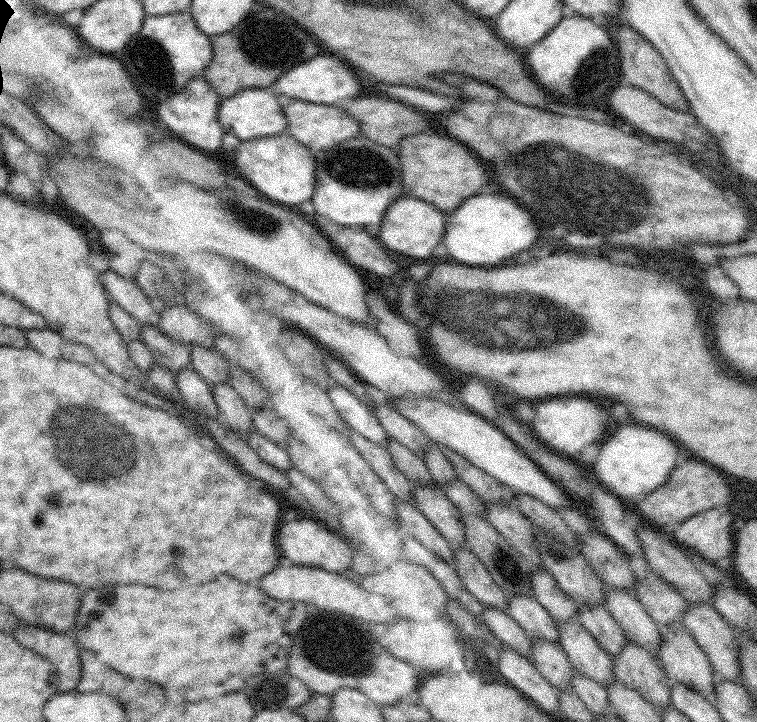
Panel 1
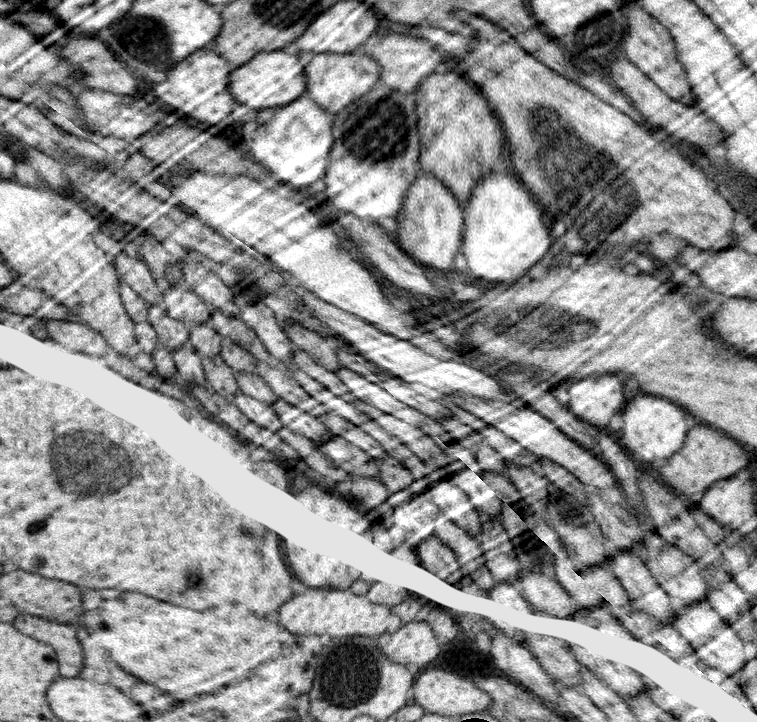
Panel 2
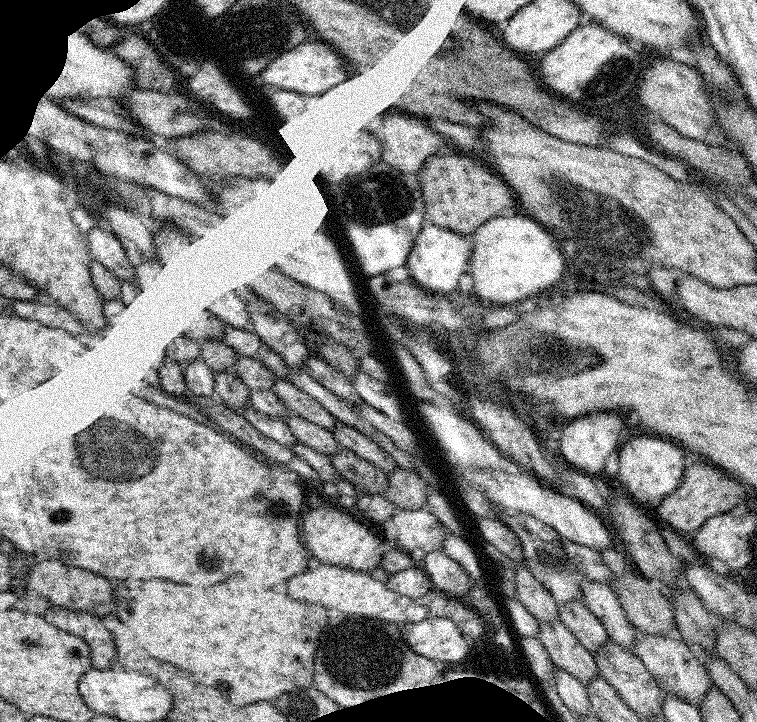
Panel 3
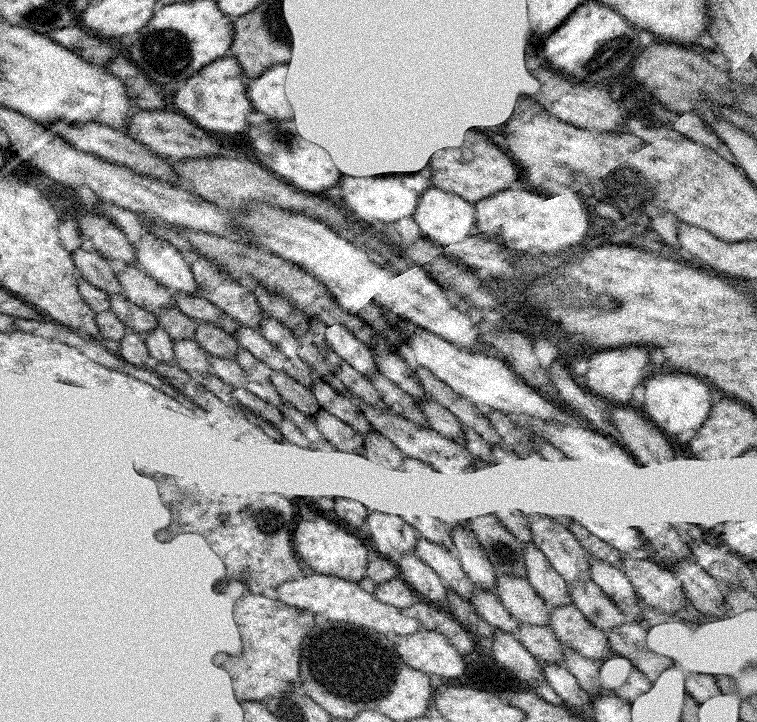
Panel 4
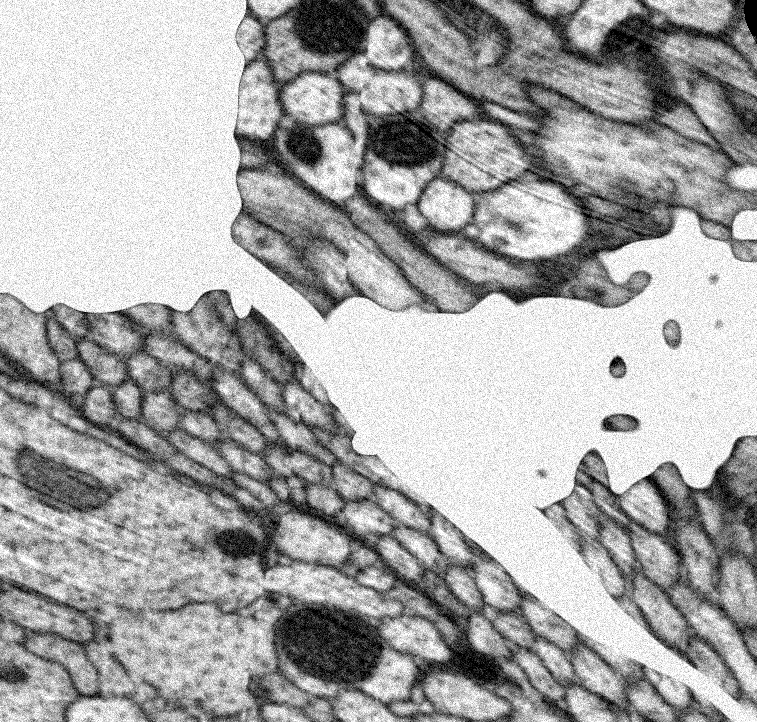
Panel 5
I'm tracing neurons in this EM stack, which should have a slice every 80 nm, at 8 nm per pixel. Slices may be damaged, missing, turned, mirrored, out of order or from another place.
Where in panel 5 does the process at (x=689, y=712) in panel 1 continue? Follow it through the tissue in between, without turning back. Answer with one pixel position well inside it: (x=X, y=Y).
(x=672, y=688)

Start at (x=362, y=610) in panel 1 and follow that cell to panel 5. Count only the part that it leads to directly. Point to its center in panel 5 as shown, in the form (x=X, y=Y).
(x=314, y=583)

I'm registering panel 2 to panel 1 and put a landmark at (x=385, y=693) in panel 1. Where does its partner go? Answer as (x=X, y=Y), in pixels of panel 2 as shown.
(x=381, y=708)

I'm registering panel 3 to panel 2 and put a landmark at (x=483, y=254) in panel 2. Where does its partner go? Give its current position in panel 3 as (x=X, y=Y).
(x=482, y=272)

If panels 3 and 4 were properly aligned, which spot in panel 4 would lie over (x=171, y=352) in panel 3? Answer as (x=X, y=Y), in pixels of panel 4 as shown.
(x=133, y=330)

